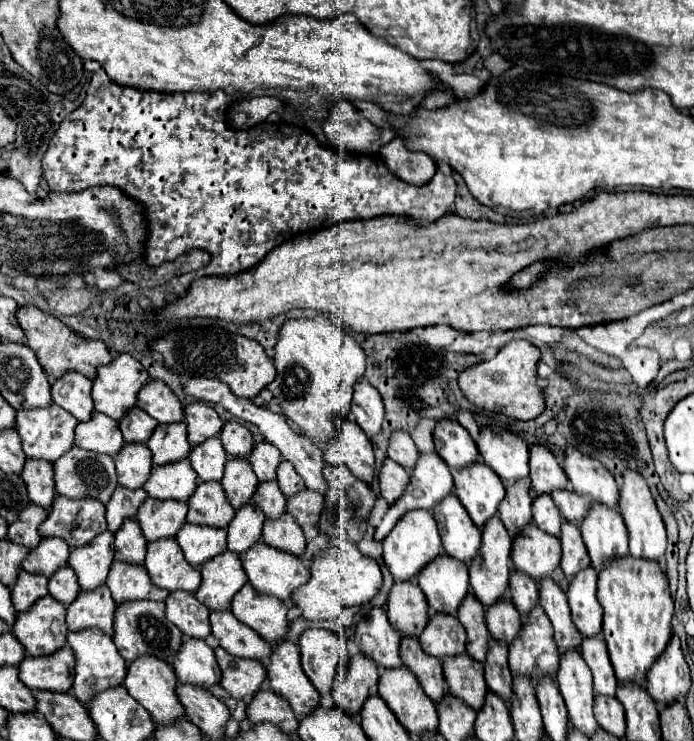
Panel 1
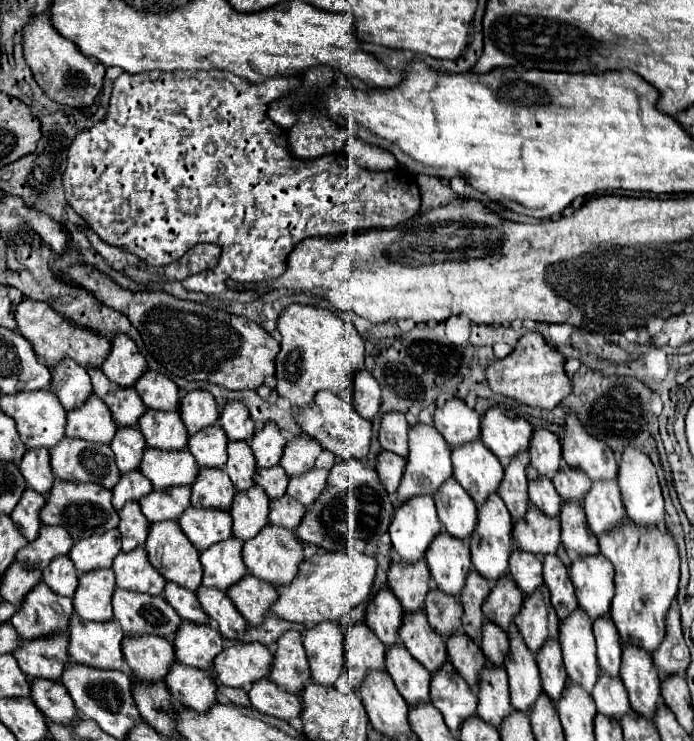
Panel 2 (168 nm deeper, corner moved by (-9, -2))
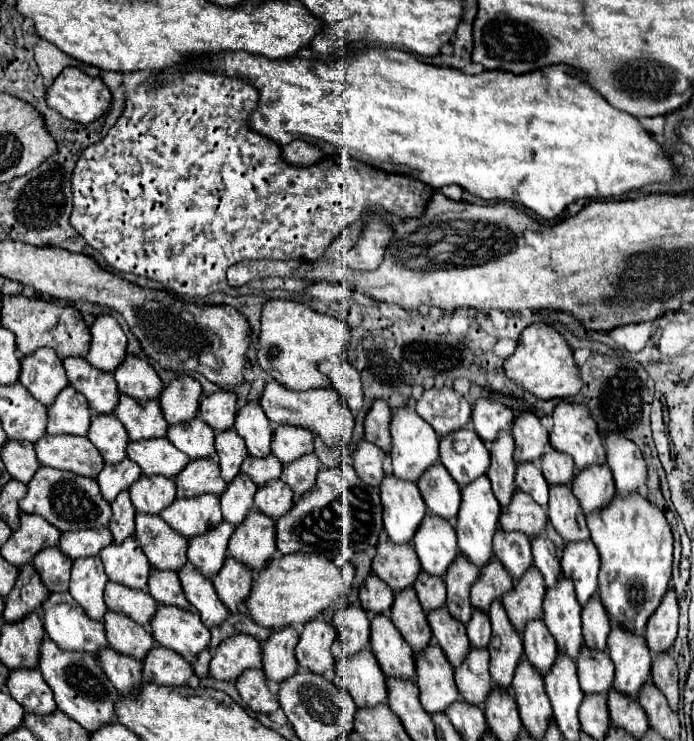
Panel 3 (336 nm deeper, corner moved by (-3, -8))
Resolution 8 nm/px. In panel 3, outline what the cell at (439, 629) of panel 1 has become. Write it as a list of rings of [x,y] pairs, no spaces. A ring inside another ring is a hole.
[[[421,570],[413,588],[425,612],[445,606],[445,582],[441,576],[429,576],[425,570]]]

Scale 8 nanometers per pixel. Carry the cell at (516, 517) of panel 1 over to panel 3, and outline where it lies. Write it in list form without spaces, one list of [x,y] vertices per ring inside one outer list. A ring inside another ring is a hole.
[[[501,432],[501,436],[497,438],[497,444],[493,444],[491,448],[491,466],[487,472],[493,484],[493,494],[501,506],[507,506],[515,492],[513,452],[515,452],[515,442],[511,432]]]

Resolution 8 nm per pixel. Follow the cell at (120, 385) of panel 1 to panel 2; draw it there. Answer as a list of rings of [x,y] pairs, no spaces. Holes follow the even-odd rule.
[[[117,334],[111,346],[111,354],[103,362],[101,370],[113,384],[121,388],[133,388],[135,382],[147,372],[147,362],[129,336]]]

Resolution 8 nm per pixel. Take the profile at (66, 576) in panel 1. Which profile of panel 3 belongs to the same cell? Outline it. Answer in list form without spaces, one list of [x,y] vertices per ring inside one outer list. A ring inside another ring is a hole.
[[[43,548],[33,558],[37,572],[49,592],[67,592],[71,576],[71,560],[59,548]]]

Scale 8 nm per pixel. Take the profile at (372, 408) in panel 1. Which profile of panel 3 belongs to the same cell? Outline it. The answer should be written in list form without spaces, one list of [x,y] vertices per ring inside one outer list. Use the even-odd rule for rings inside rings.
[[[347,360],[319,362],[319,372],[325,374],[333,382],[333,386],[339,390],[341,398],[347,402],[347,406],[353,412],[361,410],[361,406],[363,406],[361,378],[359,378],[359,372]]]

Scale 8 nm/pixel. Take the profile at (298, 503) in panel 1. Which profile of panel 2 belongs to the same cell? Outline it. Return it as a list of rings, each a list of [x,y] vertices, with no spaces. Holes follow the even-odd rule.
[[[313,468],[311,472],[291,478],[289,480],[289,488],[287,494],[291,498],[295,498],[297,502],[301,502],[303,506],[313,506],[319,500],[319,494],[325,490],[325,480],[327,480],[329,470],[319,470]]]

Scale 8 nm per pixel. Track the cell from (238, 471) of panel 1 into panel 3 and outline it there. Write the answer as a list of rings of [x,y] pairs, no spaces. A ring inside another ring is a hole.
[[[217,432],[215,434],[215,452],[221,466],[221,476],[225,482],[231,482],[241,468],[241,462],[247,456],[245,442],[237,432]]]

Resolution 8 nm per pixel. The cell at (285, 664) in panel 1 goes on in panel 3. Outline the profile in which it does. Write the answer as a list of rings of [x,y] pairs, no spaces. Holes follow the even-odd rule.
[[[283,626],[273,630],[271,638],[263,644],[263,672],[269,680],[281,682],[297,672],[299,664],[295,660],[295,646],[299,632],[293,626]]]

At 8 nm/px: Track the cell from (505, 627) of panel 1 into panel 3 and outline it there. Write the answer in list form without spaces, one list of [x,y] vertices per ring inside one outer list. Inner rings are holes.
[[[493,558],[489,562],[489,568],[483,568],[477,584],[473,584],[471,588],[471,604],[477,610],[487,612],[489,604],[493,600],[501,600],[505,592],[509,592],[513,588],[513,578],[509,576],[509,572],[505,572],[503,564]]]

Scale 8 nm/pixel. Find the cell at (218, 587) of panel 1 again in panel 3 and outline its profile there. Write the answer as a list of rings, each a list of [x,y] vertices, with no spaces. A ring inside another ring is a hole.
[[[223,520],[221,524],[217,524],[217,528],[213,528],[213,532],[205,532],[205,536],[197,536],[197,540],[189,540],[187,558],[195,568],[201,570],[203,576],[211,578],[221,570],[233,530],[235,530],[233,524],[227,524]]]

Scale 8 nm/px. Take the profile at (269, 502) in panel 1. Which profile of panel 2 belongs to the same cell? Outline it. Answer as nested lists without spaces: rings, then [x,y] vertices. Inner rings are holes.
[[[273,466],[273,468],[259,468],[255,474],[255,484],[261,486],[265,490],[265,494],[269,496],[269,500],[277,500],[285,494],[287,490],[287,474],[281,470],[281,466]]]

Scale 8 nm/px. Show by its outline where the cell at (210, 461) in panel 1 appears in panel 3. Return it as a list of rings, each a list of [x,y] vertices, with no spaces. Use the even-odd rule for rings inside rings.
[[[193,418],[189,424],[175,424],[169,426],[167,438],[175,448],[185,452],[191,460],[197,458],[211,458],[215,454],[215,432],[201,420]]]

